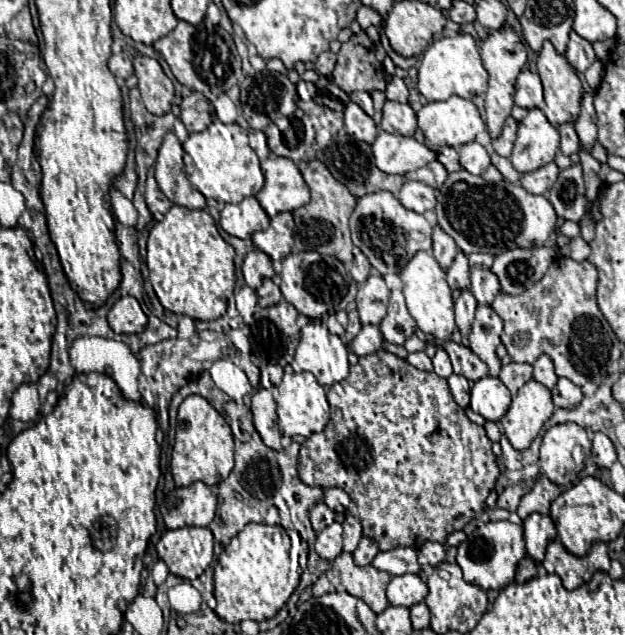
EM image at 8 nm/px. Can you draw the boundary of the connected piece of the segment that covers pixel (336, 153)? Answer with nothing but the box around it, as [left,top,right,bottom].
[323,137,403,197]

